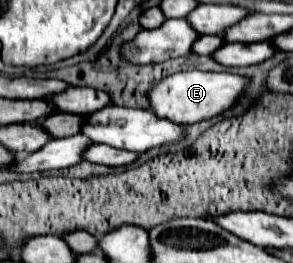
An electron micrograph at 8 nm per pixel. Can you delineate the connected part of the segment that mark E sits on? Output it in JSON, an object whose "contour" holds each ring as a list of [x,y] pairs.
{"contour":[[[179,71],[175,75],[169,75],[167,79],[161,79],[147,91],[149,107],[159,115],[161,119],[173,119],[173,123],[197,123],[203,119],[211,119],[219,115],[221,111],[229,109],[233,101],[239,97],[241,89],[245,85],[245,79],[233,73],[205,73],[205,71]]]}

